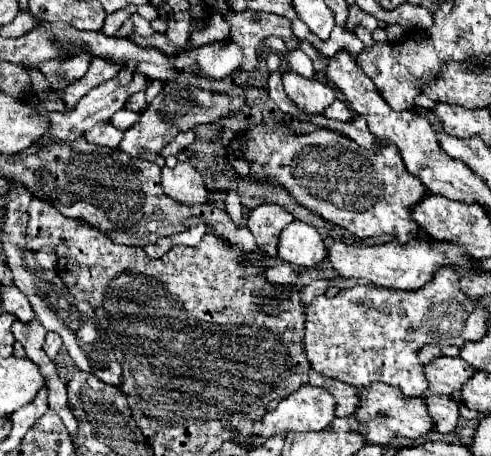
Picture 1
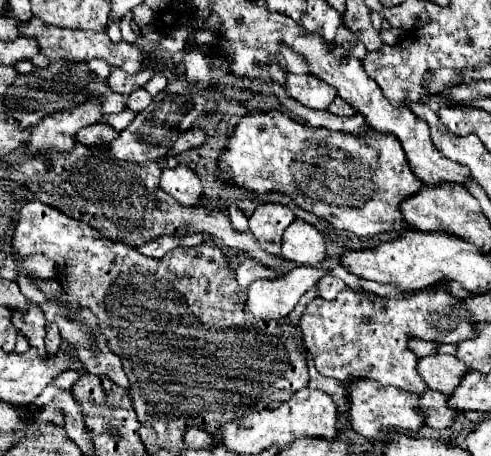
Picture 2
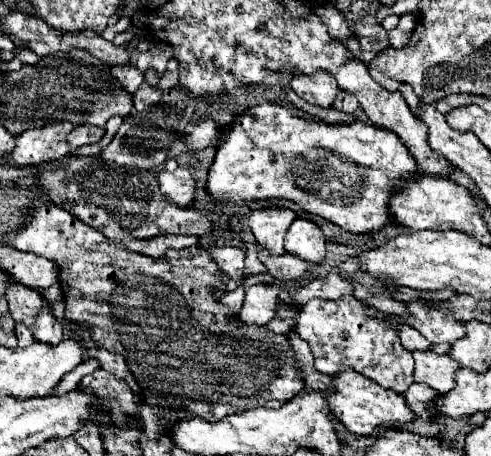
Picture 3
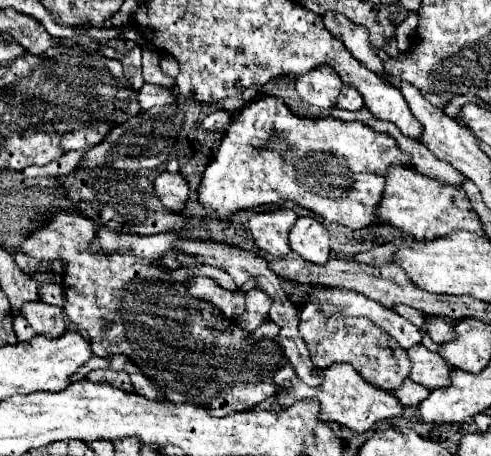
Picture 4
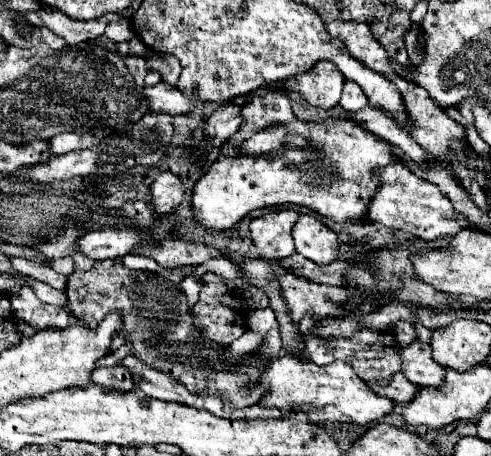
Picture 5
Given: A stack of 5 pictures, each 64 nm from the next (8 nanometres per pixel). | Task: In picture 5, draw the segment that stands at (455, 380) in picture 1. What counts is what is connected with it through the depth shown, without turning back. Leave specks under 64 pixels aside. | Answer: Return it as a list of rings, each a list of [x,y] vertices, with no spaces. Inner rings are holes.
[[[412,342],[410,346],[400,350],[404,376],[418,386],[440,386],[446,374],[446,368],[440,366],[432,358],[432,350],[428,344]]]

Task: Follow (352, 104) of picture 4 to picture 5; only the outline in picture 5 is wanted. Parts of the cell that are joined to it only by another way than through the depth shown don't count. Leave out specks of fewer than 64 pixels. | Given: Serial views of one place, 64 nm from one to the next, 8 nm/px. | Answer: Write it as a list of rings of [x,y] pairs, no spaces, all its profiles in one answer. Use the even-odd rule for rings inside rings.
[[[346,82],[344,84],[344,92],[342,92],[342,98],[340,98],[340,106],[346,110],[346,112],[356,112],[360,108],[364,108],[368,104],[364,92],[360,86],[356,86],[354,82]]]

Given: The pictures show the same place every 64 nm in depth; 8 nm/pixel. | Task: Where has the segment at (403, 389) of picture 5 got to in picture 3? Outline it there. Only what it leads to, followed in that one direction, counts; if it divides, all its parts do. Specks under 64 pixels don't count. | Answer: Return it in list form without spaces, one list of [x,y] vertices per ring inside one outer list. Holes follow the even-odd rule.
[[[412,384],[408,388],[408,392],[404,394],[412,412],[428,422],[436,422],[440,418],[440,416],[430,416],[432,412],[428,412],[428,404],[432,404],[432,400],[436,400],[436,396],[438,396],[438,392],[434,388],[424,386],[424,384]]]

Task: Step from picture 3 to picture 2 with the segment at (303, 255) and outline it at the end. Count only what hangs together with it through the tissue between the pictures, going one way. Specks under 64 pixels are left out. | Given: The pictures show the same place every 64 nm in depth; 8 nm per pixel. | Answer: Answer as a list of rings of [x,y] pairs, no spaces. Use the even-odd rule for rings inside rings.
[[[294,220],[282,236],[282,256],[298,266],[318,266],[326,258],[324,236],[304,220]]]

